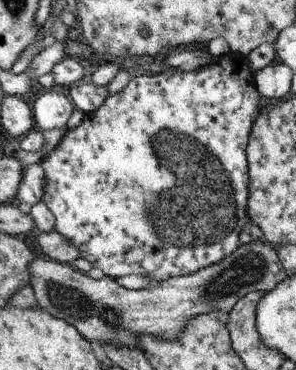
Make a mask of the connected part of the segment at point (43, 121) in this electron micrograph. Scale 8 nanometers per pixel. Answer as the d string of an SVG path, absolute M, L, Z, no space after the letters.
M42 89L41 97L34 101L35 128L47 132L66 129L70 115L74 111L70 99L58 91Z

